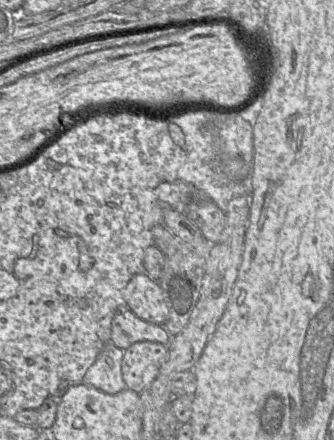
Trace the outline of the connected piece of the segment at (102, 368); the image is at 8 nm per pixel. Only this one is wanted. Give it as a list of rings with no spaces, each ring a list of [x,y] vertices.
[[[106,344],[94,363],[86,371],[83,383],[107,394],[116,394],[127,388],[122,377],[122,359],[124,350]]]

